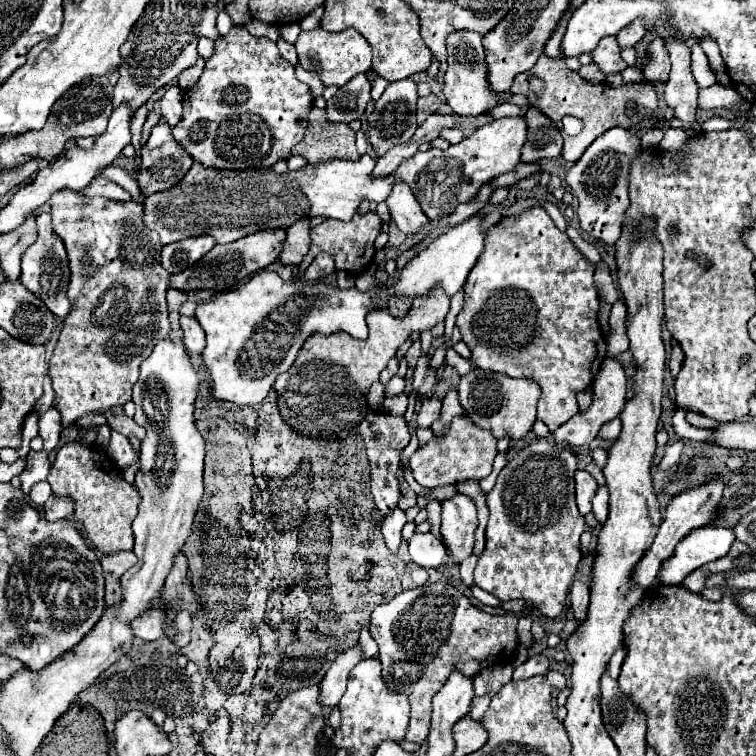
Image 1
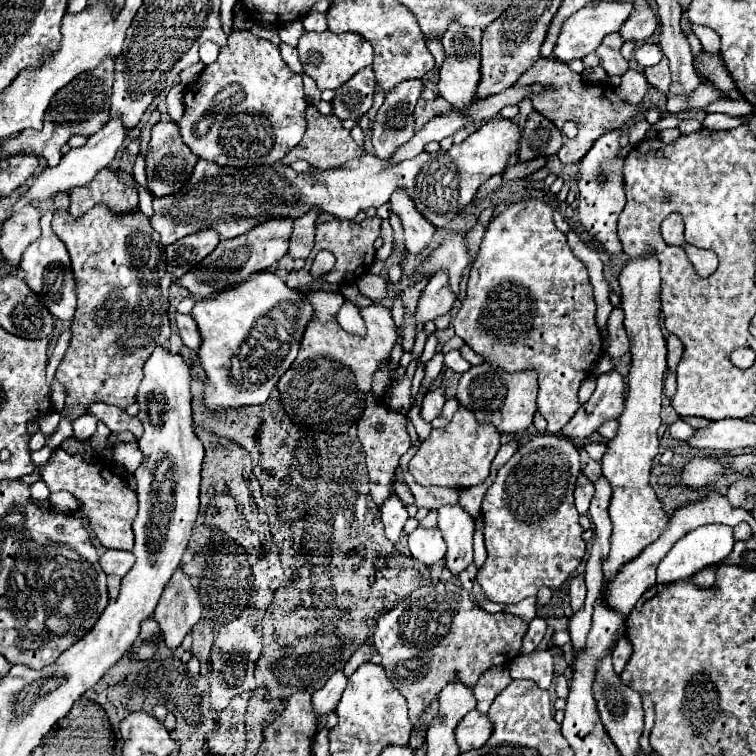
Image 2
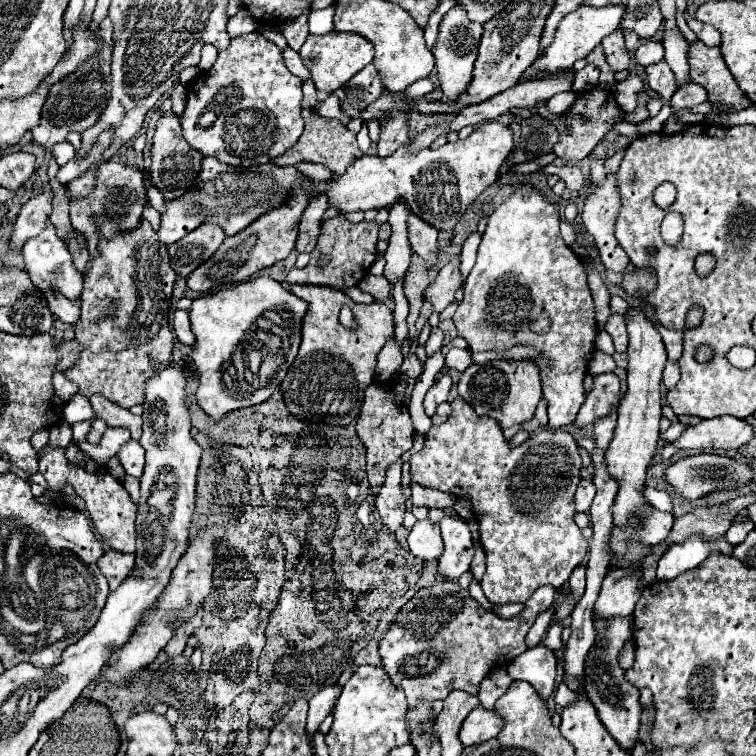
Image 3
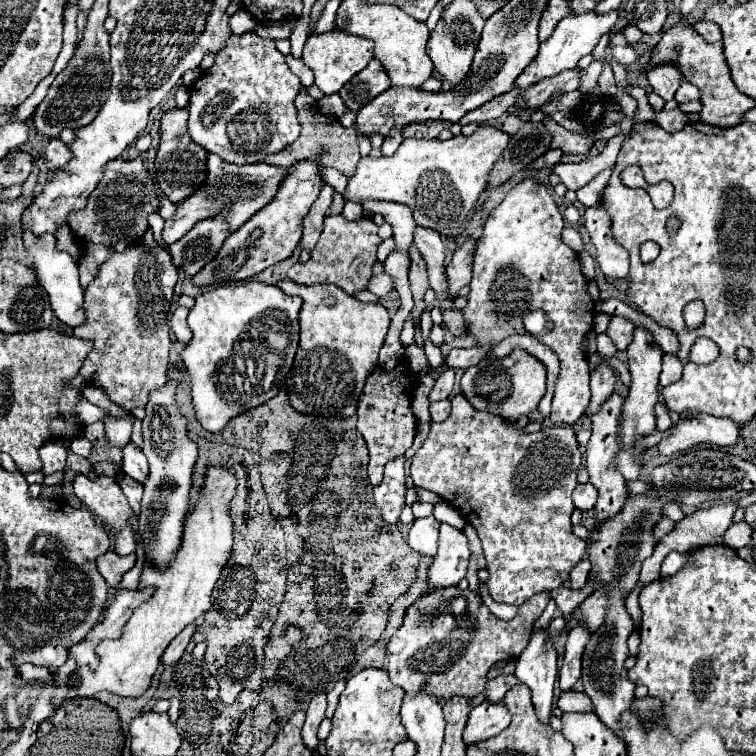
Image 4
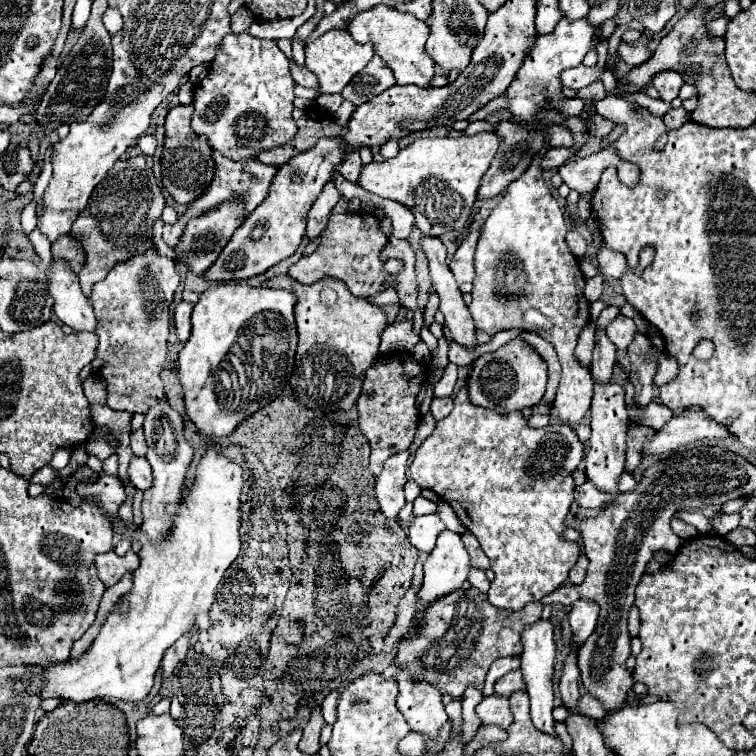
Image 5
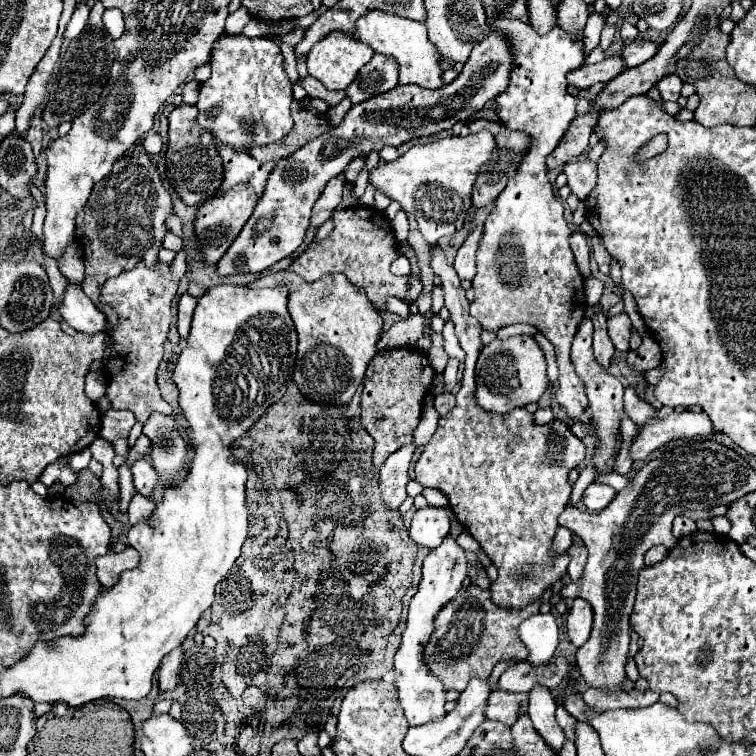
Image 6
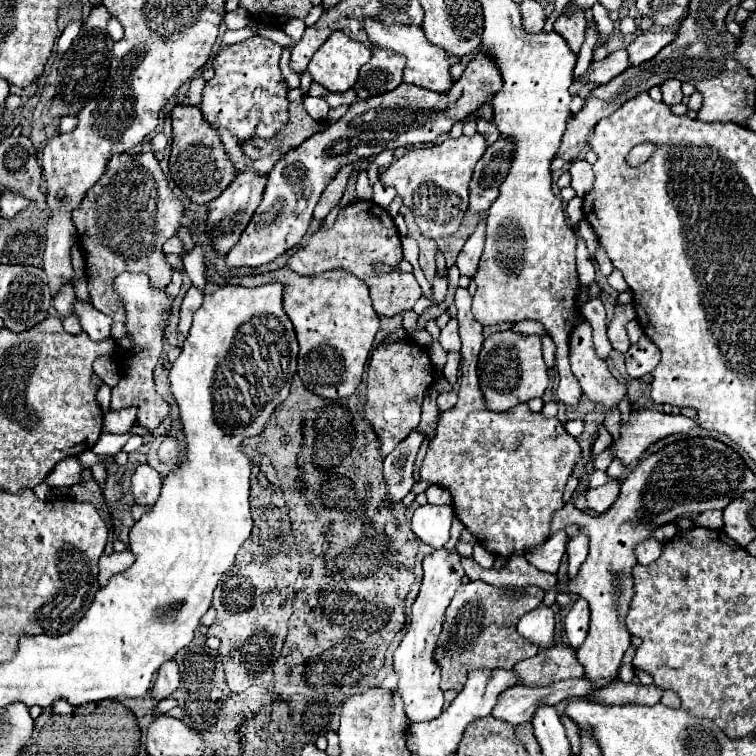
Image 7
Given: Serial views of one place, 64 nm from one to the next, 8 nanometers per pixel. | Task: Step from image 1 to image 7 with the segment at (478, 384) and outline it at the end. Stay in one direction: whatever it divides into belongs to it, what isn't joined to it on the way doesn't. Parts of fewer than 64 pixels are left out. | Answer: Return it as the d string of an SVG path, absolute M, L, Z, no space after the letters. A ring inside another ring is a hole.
M502 330L486 338L480 350L478 378L480 378L480 390L484 394L484 402L494 412L504 412L532 398L540 398L550 382L548 368L542 360L540 336L524 336L512 330Z

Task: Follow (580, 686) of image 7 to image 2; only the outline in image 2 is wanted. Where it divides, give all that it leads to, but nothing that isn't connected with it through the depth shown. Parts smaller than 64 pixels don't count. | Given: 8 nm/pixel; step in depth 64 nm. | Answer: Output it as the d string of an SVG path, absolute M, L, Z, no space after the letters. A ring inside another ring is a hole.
M476 710L468 712L456 726L456 740L460 752L468 752L484 746L490 734L492 734L492 724L488 722L488 718Z

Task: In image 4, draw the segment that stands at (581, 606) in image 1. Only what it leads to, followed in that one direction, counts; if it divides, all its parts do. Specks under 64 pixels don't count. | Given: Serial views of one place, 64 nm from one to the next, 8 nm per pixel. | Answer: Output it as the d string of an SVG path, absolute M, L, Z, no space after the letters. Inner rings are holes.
M580 560L580 564L576 564L576 568L572 568L570 572L570 588L580 590L584 588L584 584L588 582L588 572L590 572L590 560Z

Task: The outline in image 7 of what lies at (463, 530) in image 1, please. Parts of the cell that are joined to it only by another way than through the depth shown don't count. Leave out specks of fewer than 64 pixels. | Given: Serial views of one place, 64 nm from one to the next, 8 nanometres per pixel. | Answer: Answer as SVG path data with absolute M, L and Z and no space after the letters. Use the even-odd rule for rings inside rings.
M446 548L434 550L430 556L424 558L422 588L420 588L418 598L412 604L410 622L402 636L402 642L394 652L394 672L398 674L398 692L404 700L406 716L412 724L432 720L442 714L444 692L440 688L440 668L434 662L432 652L436 648L438 634L442 630L444 612L464 578L464 568L462 568L460 558L462 556L458 552L450 552Z

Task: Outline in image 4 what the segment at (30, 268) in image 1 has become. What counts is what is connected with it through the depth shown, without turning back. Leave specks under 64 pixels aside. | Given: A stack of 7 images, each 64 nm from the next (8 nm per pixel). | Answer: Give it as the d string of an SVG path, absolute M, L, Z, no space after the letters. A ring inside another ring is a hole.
M25 230L22 237L24 248L32 258L32 268L36 272L36 278L40 286L46 290L56 318L66 326L72 326L72 328L80 326L84 322L84 308L82 308L82 286L80 286L80 272L78 272L76 260L68 252L62 252L56 248L54 234L34 236L30 230Z

